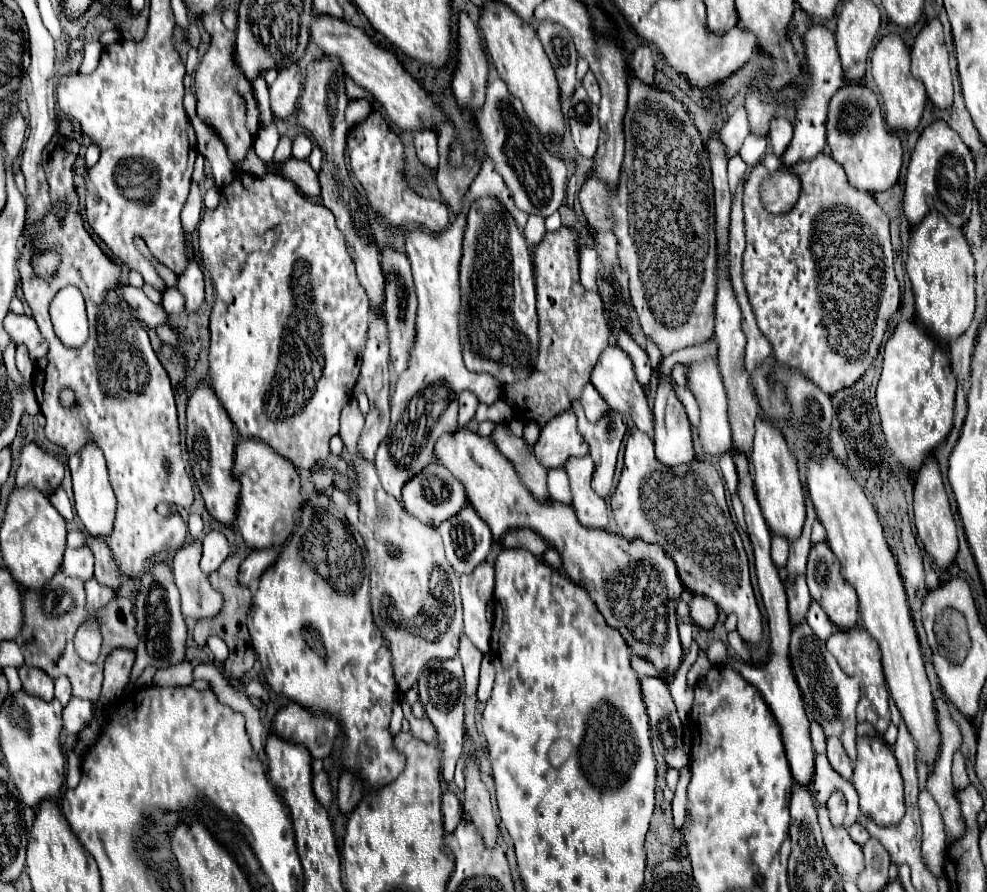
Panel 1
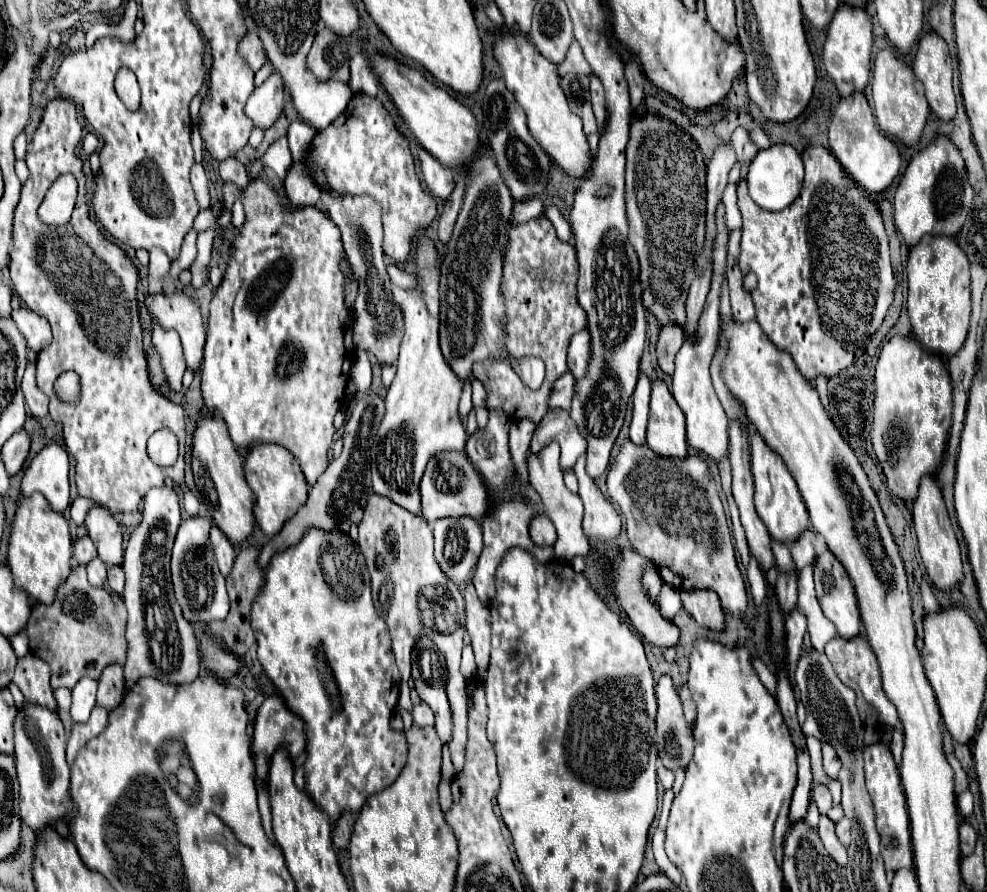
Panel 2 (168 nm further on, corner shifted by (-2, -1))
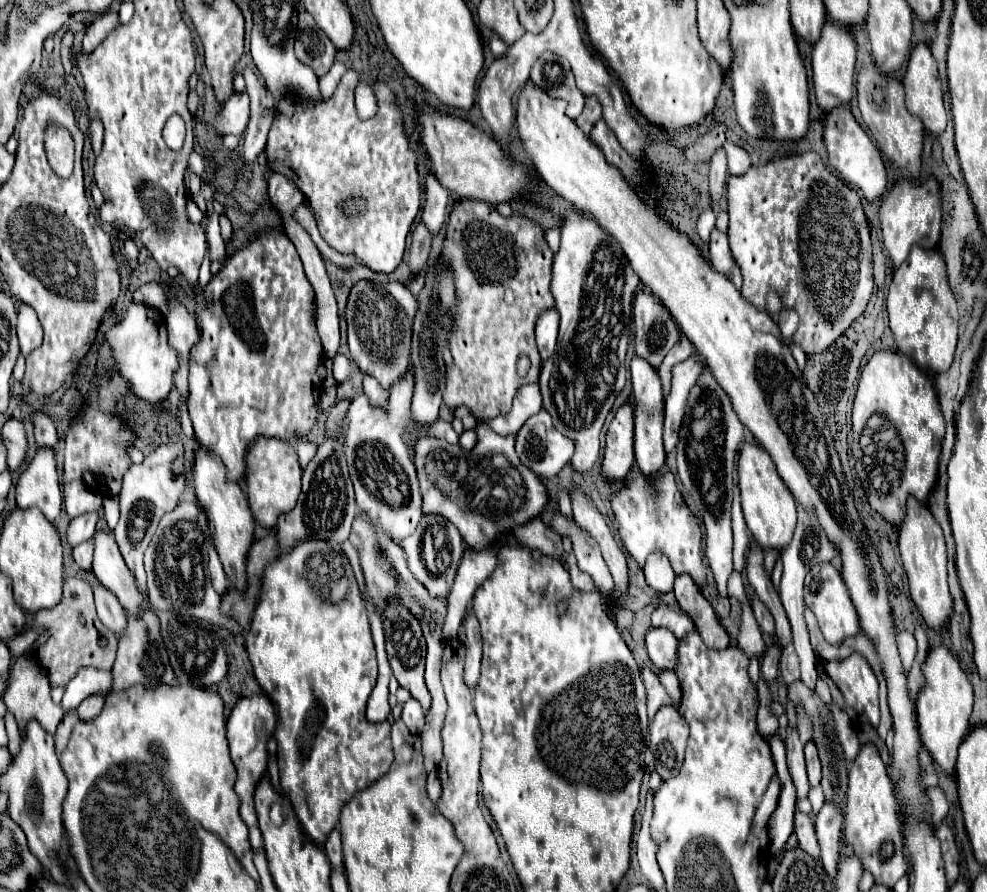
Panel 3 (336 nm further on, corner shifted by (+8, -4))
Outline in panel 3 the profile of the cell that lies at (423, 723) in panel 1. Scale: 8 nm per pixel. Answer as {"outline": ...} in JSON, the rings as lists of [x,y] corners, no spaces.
{"outline":[[[407,699],[403,703],[403,713],[401,713],[401,719],[403,723],[407,725],[407,729],[413,733],[413,735],[419,735],[421,727],[423,727],[423,709],[421,705],[417,703],[417,699]]]}

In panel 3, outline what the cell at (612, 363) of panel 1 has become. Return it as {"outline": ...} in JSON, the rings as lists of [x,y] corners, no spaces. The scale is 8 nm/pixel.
{"outline":[[[543,311],[541,319],[537,319],[535,327],[535,339],[537,339],[537,349],[543,359],[551,357],[557,347],[557,329],[559,329],[559,315],[557,311]]]}

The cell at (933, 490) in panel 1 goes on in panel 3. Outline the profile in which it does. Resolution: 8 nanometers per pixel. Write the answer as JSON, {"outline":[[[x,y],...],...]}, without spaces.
{"outline":[[[917,499],[907,501],[907,515],[899,527],[899,555],[909,583],[909,595],[925,619],[927,627],[941,631],[953,615],[953,597],[947,587],[947,553],[941,527],[935,523],[931,511]]]}

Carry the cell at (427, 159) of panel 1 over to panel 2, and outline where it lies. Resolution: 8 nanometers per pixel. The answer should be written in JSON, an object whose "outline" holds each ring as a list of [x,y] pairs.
{"outline":[[[419,146],[419,160],[421,160],[421,172],[427,188],[433,192],[433,196],[447,200],[455,188],[453,170],[443,168],[431,154],[425,152],[423,146]]]}

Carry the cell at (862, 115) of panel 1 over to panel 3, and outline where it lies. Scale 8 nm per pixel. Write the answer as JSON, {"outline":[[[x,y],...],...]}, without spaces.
{"outline":[[[841,105],[841,107],[837,107],[837,111],[831,111],[827,115],[823,139],[825,139],[825,147],[827,147],[827,155],[829,155],[829,165],[837,171],[837,175],[849,187],[859,191],[867,201],[875,201],[877,197],[883,195],[883,191],[887,187],[887,173],[885,173],[881,153],[875,147],[875,143],[869,139],[869,135],[859,127],[849,105]]]}

